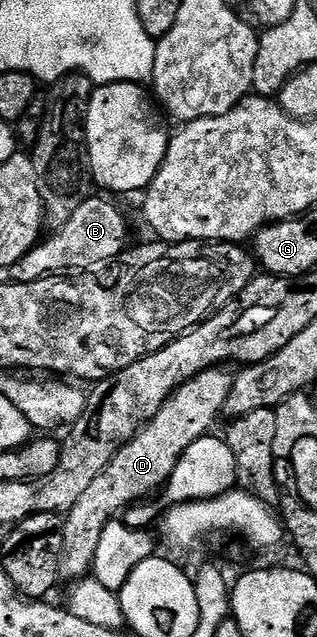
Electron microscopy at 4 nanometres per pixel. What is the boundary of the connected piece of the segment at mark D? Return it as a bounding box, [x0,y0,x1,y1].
[63,367,235,577]

